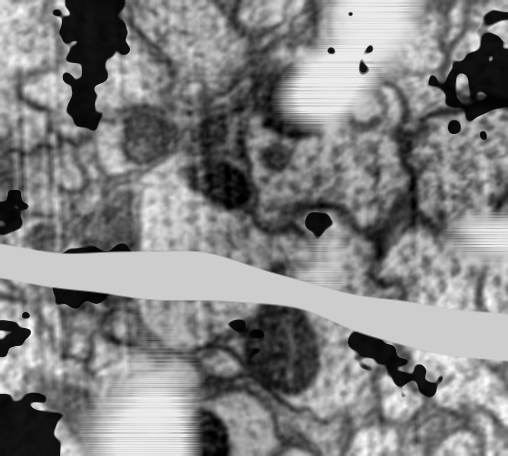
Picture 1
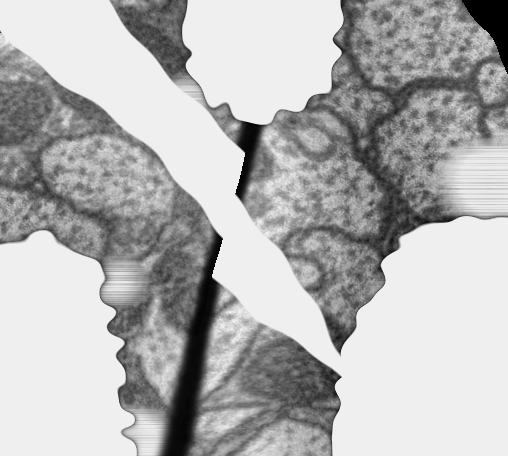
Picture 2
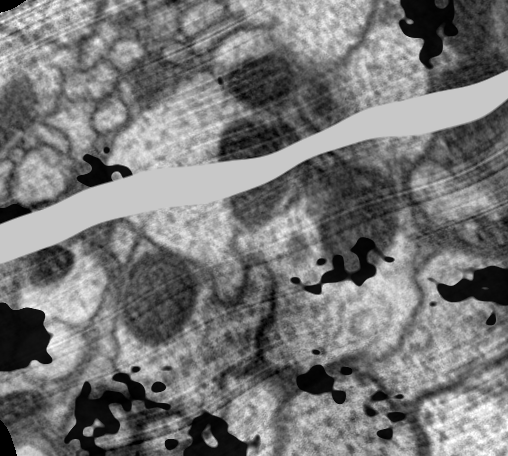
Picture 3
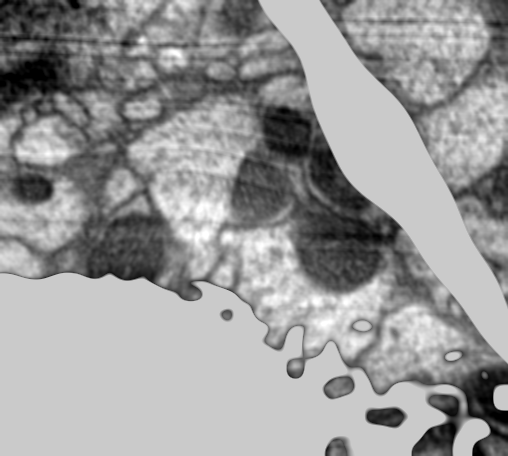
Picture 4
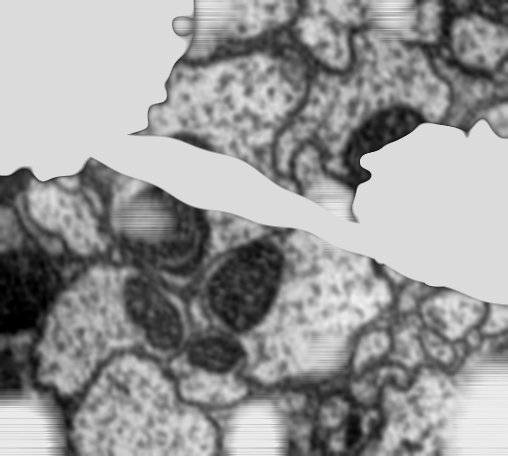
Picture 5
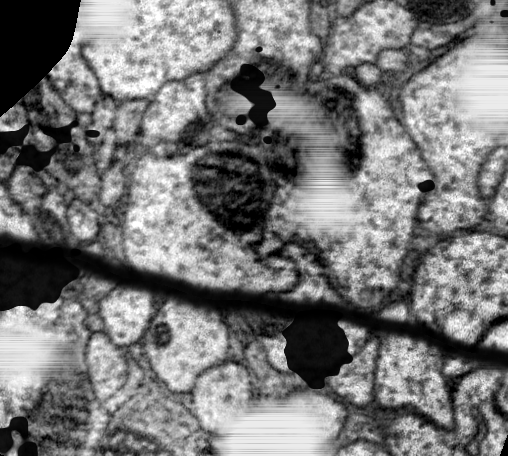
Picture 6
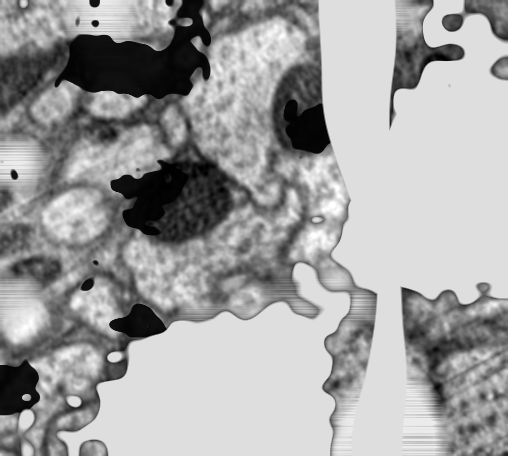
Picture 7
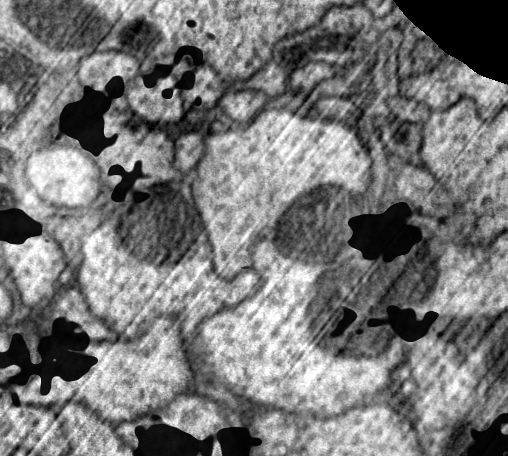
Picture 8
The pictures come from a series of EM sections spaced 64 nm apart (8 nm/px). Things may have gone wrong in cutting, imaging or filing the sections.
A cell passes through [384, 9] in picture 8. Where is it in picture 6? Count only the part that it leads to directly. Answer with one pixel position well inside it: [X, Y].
[3, 167]

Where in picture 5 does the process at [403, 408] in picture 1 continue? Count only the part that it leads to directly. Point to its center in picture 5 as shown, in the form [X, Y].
[423, 23]

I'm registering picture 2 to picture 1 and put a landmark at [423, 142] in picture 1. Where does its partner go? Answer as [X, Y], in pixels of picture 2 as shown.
[388, 154]

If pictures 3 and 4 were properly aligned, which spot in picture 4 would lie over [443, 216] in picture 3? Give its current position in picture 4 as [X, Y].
[421, 273]

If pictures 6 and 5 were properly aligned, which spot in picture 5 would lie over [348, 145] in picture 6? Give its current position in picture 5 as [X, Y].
[155, 205]

